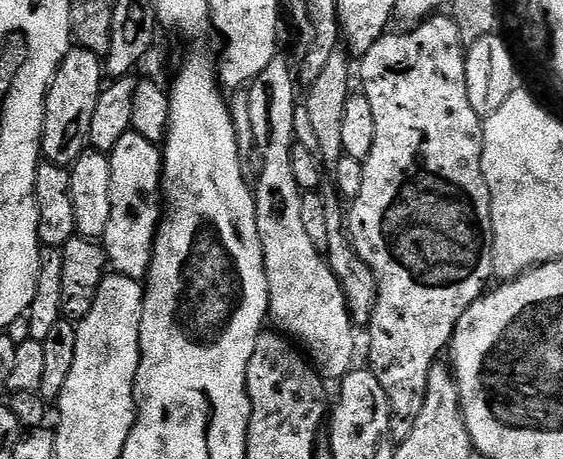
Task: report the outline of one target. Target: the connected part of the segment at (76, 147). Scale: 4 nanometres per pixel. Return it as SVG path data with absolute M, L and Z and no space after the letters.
M81 47L71 48L66 58L60 63L54 81L46 96L46 118L42 124L41 156L53 165L73 165L81 153L87 152L90 136L88 127L92 127L92 115L96 111L96 99L100 99L104 88L104 61L99 54Z

